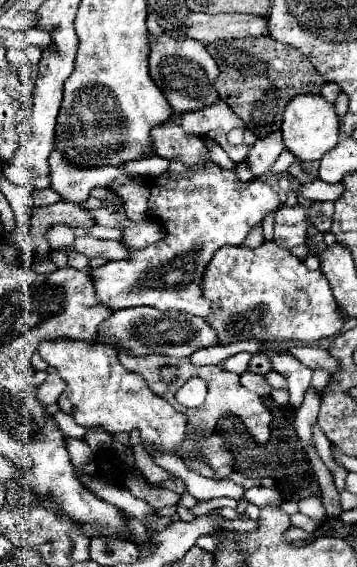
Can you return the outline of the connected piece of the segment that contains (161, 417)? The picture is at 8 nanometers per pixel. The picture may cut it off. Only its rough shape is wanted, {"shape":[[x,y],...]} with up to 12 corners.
{"shape":[[38,345],[78,425],[138,427],[176,453],[186,417],[118,363],[112,345]]}

